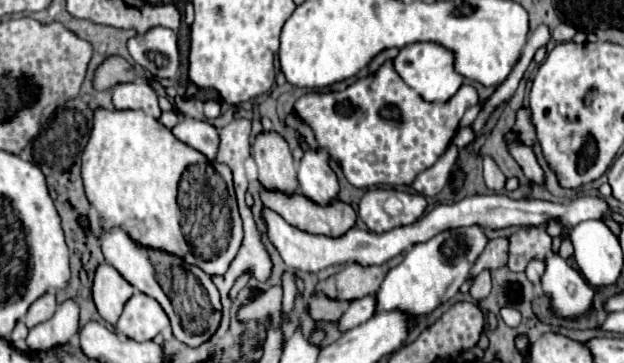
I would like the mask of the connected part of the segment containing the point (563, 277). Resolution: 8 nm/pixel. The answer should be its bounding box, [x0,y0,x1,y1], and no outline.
[540,254,594,320]

